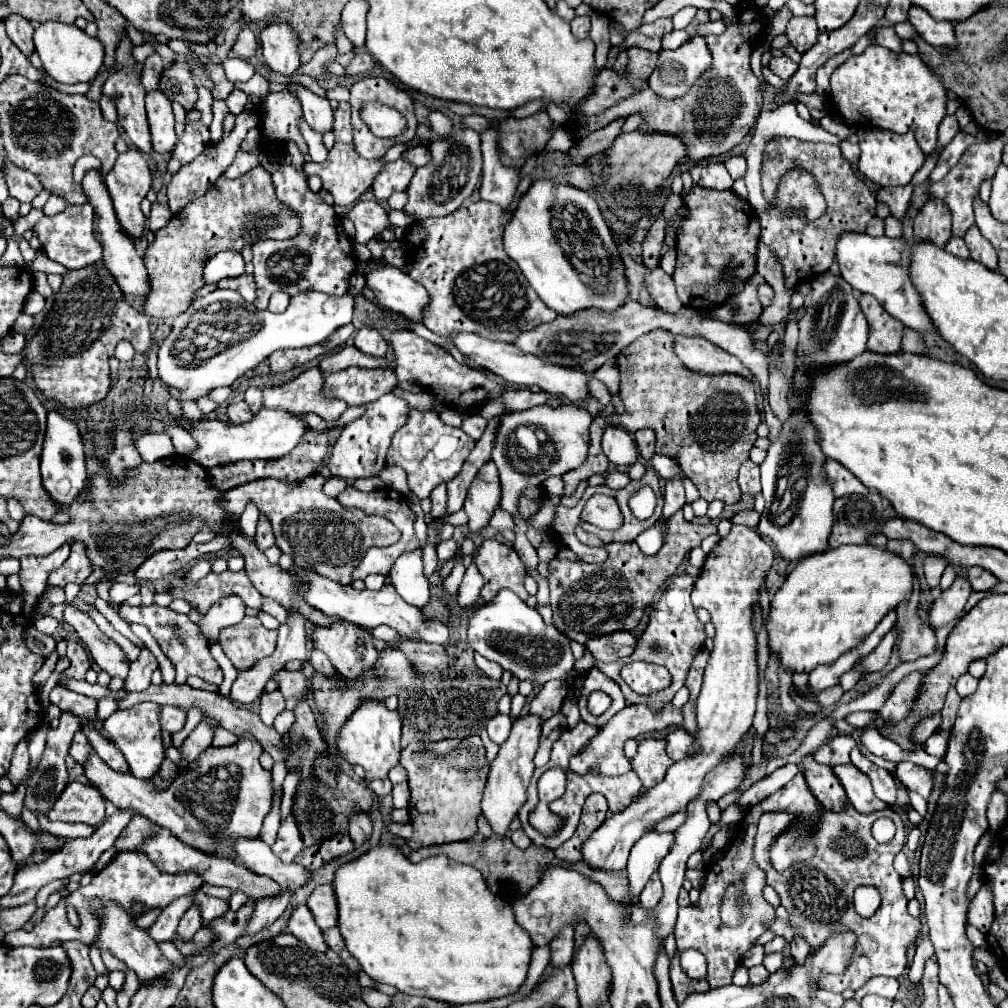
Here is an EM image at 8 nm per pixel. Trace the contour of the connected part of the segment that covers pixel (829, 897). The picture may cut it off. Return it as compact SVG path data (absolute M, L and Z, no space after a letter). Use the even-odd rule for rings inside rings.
M847 801L847 809L843 813L831 813L825 809L825 817L821 819L817 837L817 855L811 861L805 863L793 863L783 873L777 873L769 863L769 845L783 831L789 823L787 813L765 813L759 821L755 845L753 845L753 861L759 869L765 871L765 881L779 893L781 905L789 909L793 925L797 925L803 933L803 937L811 943L811 951L817 949L831 931L853 931L857 933L857 949L851 959L851 965L845 969L843 975L827 975L821 981L821 989L843 993L845 989L859 989L869 977L873 975L887 975L887 977L899 977L903 969L907 967L907 949L913 945L921 933L921 921L919 917L911 917L907 913L907 899L901 889L901 877L893 867L893 857L901 851L905 843L905 827L897 811L891 807L885 807L881 811L863 815L857 813L851 803ZM879 817L889 817L897 833L889 843L877 843L871 835L871 825ZM855 837L863 843L863 855L847 857L843 853L845 839ZM857 885L873 885L881 893L881 905L875 911L873 917L865 919L859 913L855 913L855 907L851 903L851 895Z

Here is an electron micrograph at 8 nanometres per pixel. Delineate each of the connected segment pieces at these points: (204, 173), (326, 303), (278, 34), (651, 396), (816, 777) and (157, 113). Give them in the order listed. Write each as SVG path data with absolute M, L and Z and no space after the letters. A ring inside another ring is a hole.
M243 111L241 115L237 115L237 119L235 119L237 123L235 123L233 131L229 133L229 137L225 137L225 139L223 139L221 143L217 143L217 145L205 147L205 151L203 151L197 159L193 159L191 163L187 163L185 167L181 167L181 169L173 175L171 183L167 185L169 209L171 209L173 215L179 213L181 209L185 209L185 205L187 205L189 201L197 199L199 195L205 195L207 189L223 175L223 171L233 163L233 157L235 157L235 153L239 151L239 145L241 145L241 141L245 139L247 131L253 129L253 127L257 127L257 119L259 119L259 117L255 115L255 111Z
M215 289L209 295L195 299L193 305L175 319L177 327L173 327L171 335L159 347L159 361L157 361L159 377L163 385L181 389L181 395L177 399L197 401L199 397L207 395L209 389L233 385L237 377L257 367L265 357L269 357L277 349L309 347L315 343L323 343L329 335L333 335L333 331L351 323L353 315L355 315L353 295L337 297L337 295L321 295L315 291L301 293L291 297L291 303L283 313L271 313L257 309L253 303L247 303L245 299L241 299L237 291ZM197 311L205 311L205 315L225 315L225 319L229 319L229 327L233 327L233 343L229 343L229 347L225 347L221 355L213 355L209 363L201 363L201 367L181 367L181 363L173 359L173 339L177 339L177 335L181 335L181 327L189 323L189 315L197 315Z
M287 21L269 23L265 29L261 29L259 39L263 49L263 59L271 71L289 77L299 69L301 65L299 35L291 29L291 23Z
M655 329L635 339L617 355L617 365L621 371L619 397L625 405L625 413L613 419L593 419L587 461L561 477L565 495L573 495L577 485L591 475L607 471L609 461L601 444L603 427L621 425L625 431L653 429L657 437L655 453L673 457L683 473L697 485L705 501L721 499L723 503L737 503L741 499L737 471L739 465L749 459L749 451L757 439L755 431L761 423L753 383L739 375L697 375L689 371L673 351L673 333L665 329Z
M811 755L803 759L801 767L805 771L807 785L813 791L813 795L825 807L833 807L833 811L843 811L847 795L845 795L845 789L841 787L841 781L833 773L833 769L827 767L827 765L817 763Z
M155 89L147 93L145 105L147 105L147 119L149 119L149 129L151 129L153 151L171 153L177 143L171 101L161 91Z

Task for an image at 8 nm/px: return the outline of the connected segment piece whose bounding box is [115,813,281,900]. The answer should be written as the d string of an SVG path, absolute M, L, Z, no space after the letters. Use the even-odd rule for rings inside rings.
M133 815L129 825L121 831L121 835L115 841L117 853L121 851L143 851L147 857L165 873L181 873L181 871L193 871L203 877L209 885L225 885L229 889L241 889L245 895L255 900L259 897L275 896L281 892L280 886L270 877L253 873L251 870L233 863L231 859L217 859L217 855L205 855L203 851L197 851L193 847L187 847L187 843L181 843L171 831L165 831L165 827L157 827L151 819L145 819L143 815Z

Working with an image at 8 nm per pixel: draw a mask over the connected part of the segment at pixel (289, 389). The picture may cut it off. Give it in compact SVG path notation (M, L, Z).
M317 367L305 369L301 375L283 385L263 387L265 407L281 407L293 413L311 411L323 417L327 423L335 423L347 405L339 399L325 399L319 395L323 385L323 373Z

